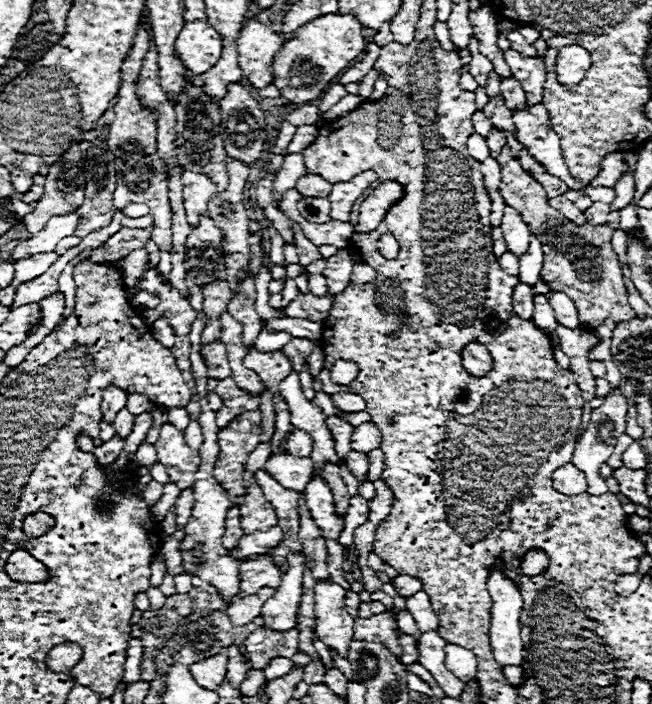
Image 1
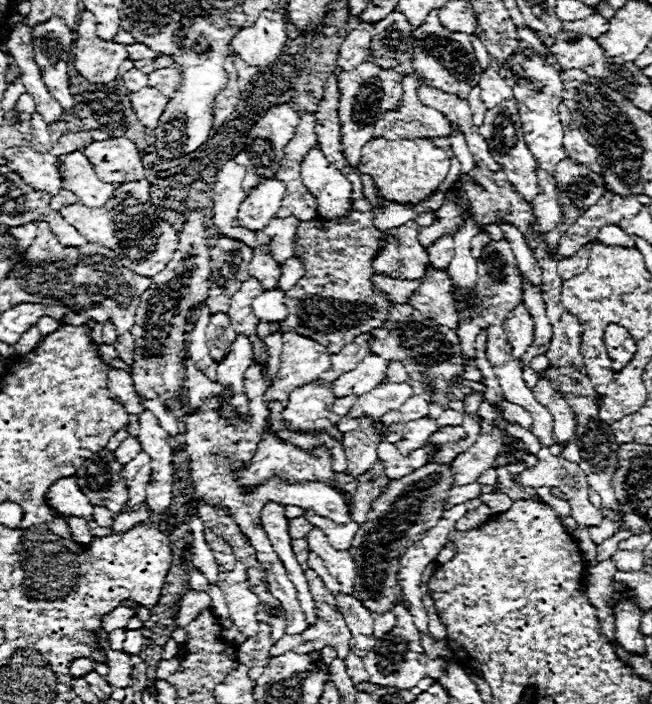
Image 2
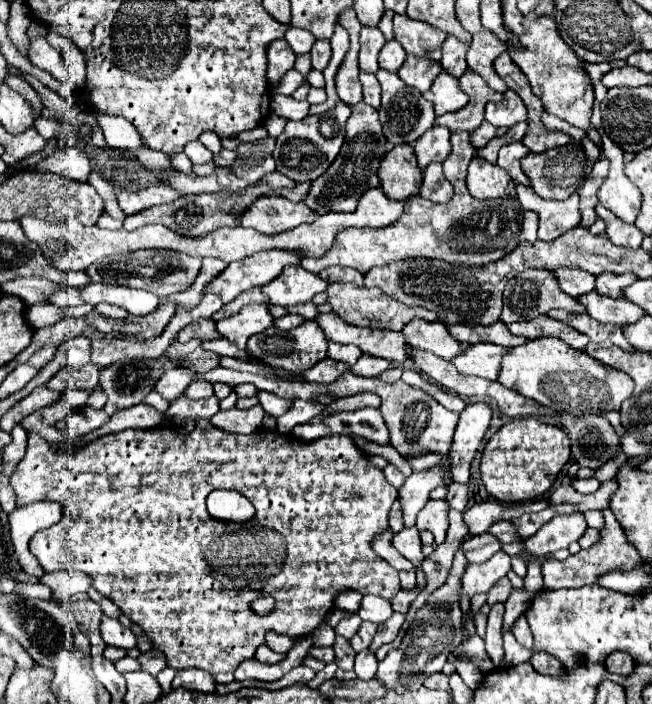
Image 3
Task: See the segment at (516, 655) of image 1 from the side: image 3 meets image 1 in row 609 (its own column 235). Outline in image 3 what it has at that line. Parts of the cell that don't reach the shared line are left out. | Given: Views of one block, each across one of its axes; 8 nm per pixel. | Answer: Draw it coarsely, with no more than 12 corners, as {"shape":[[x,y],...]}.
{"shape":[[214,490],[208,512],[224,522],[254,518],[250,500],[234,490]]}

